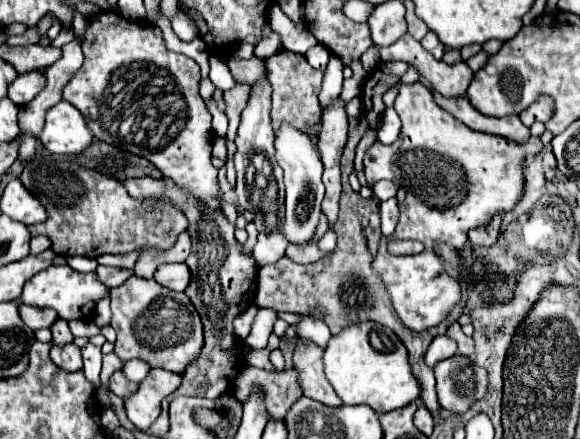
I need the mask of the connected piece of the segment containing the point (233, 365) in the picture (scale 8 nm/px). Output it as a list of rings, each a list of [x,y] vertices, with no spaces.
[[[150,176],[128,178],[124,180],[124,186],[134,200],[156,198],[156,200],[170,200],[172,204],[176,204],[188,218],[188,234],[192,238],[192,252],[186,258],[186,266],[190,268],[192,278],[184,294],[192,300],[192,304],[196,306],[202,318],[204,346],[198,358],[192,364],[188,364],[188,368],[184,370],[180,388],[162,402],[162,420],[164,420],[172,398],[198,396],[198,398],[218,400],[220,396],[234,392],[234,382],[246,364],[240,352],[242,342],[234,334],[232,322],[240,312],[244,312],[244,308],[250,308],[254,304],[260,266],[252,252],[246,254],[244,248],[238,246],[234,238],[234,224],[230,224],[222,212],[208,208],[200,200],[182,194],[180,188],[168,186],[164,180],[158,178],[150,178]]]

